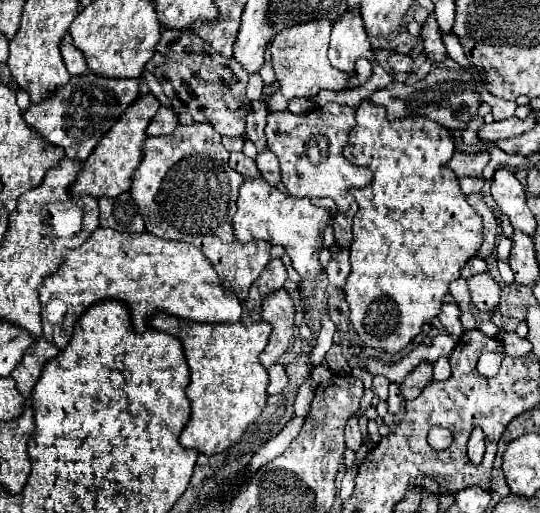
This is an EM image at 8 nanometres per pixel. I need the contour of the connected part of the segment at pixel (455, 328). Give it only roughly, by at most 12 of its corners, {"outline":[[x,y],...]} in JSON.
{"outline":[[448,294],[434,328],[446,330],[454,340],[464,334],[460,306]]}

